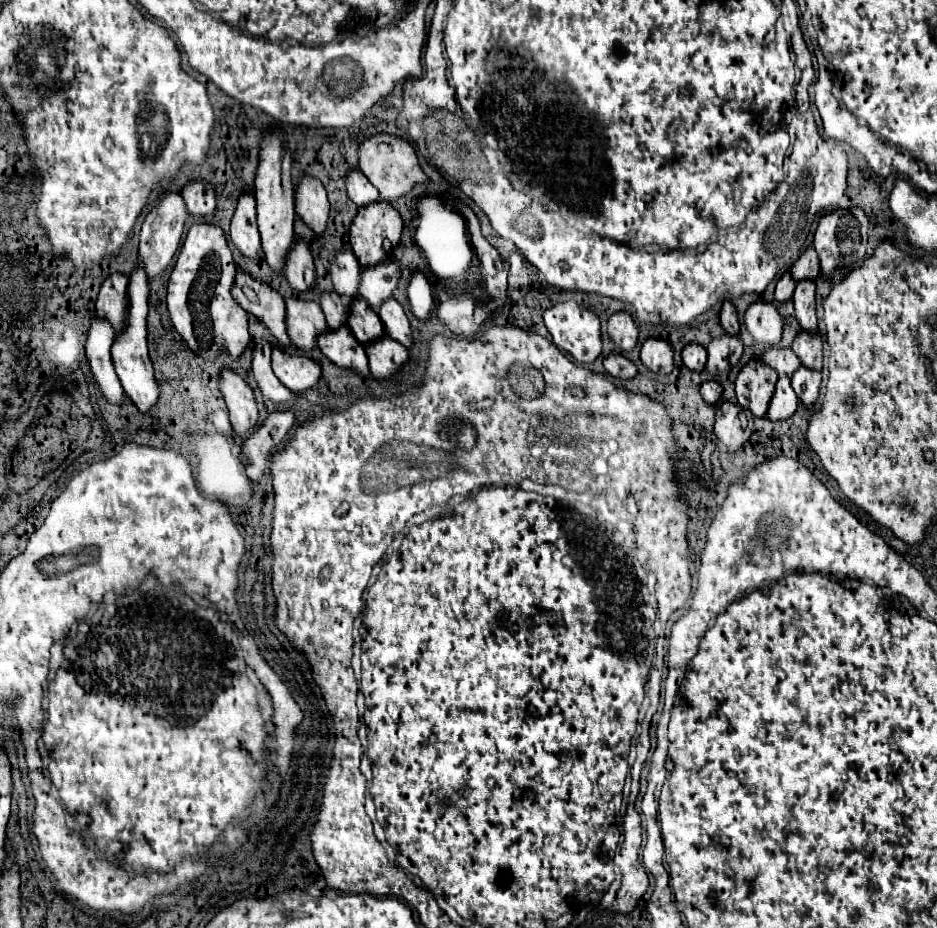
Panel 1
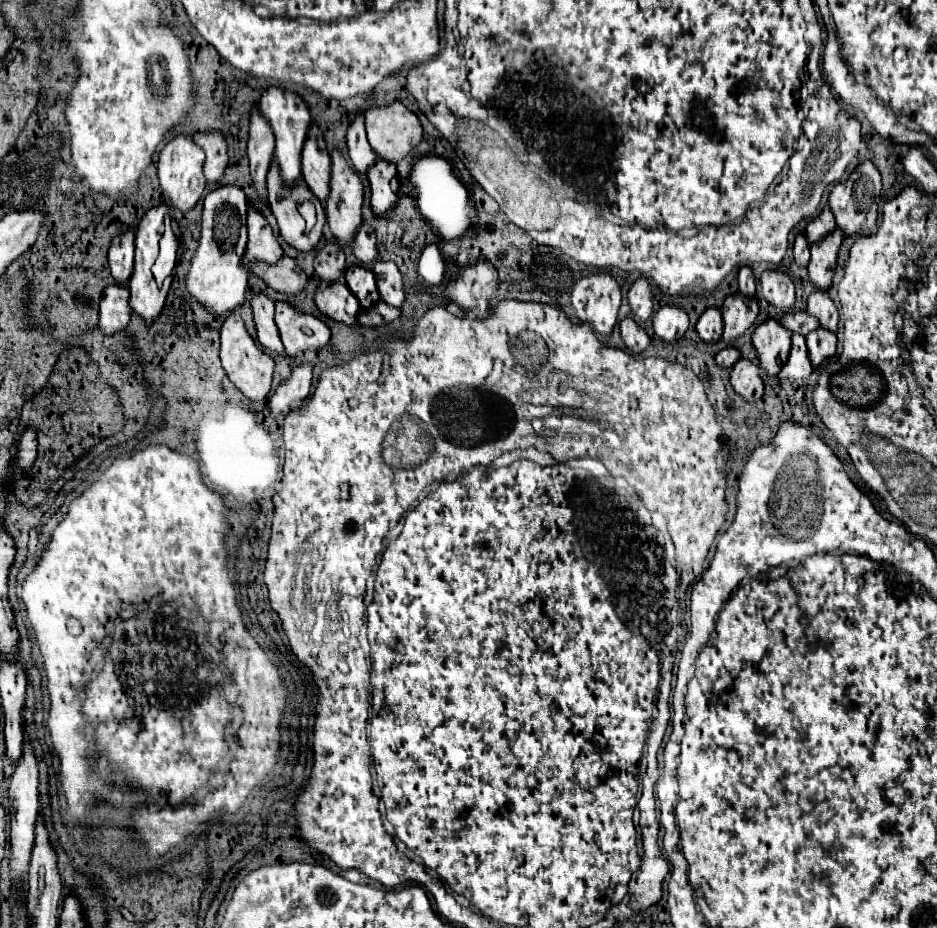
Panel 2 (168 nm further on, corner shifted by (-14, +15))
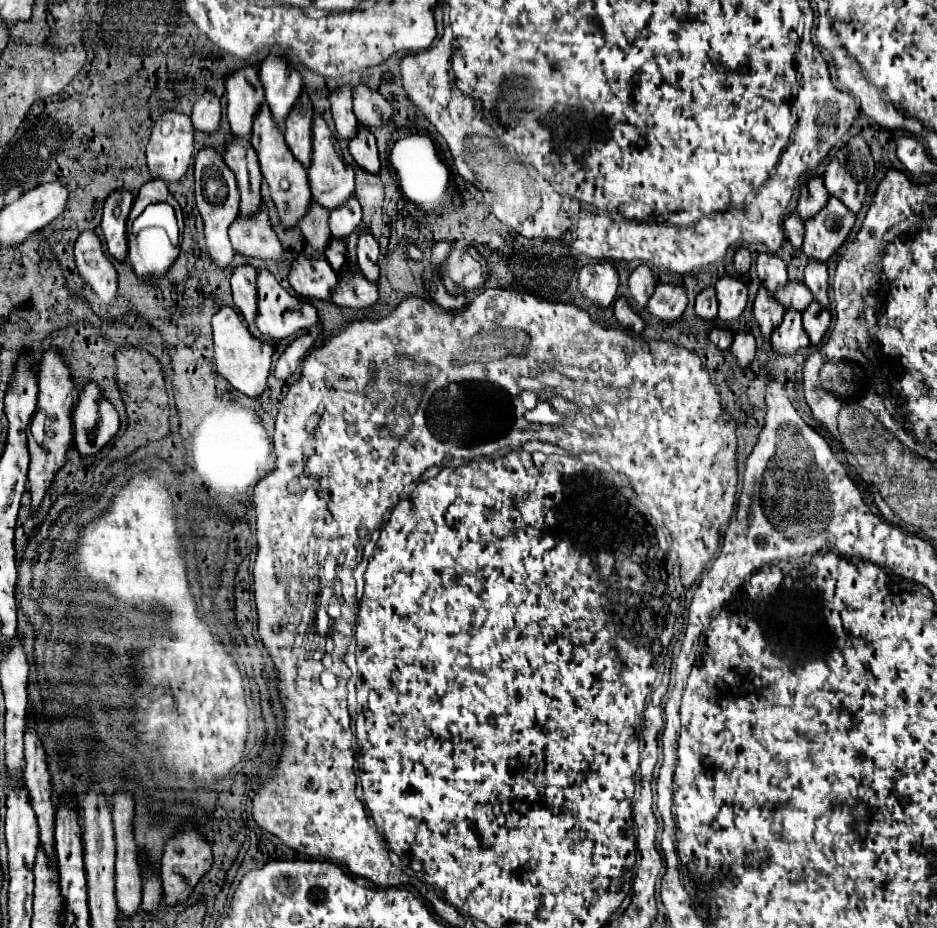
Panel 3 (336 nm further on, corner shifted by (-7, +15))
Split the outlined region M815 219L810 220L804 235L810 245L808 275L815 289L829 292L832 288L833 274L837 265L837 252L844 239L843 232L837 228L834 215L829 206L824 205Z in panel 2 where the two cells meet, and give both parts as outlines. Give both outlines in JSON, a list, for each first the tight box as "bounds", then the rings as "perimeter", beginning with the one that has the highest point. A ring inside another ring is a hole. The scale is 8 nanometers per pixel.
[{"bounds":[803,205,837,246],"perimeter":[[[824,205],[819,212],[818,217],[810,220],[805,232],[803,232],[810,246],[822,241],[824,237],[828,237],[837,228],[834,215],[832,215],[828,205]]]},{"bounds":[806,228,843,292],"perimeter":[[[835,228],[828,237],[810,246],[810,261],[806,268],[816,290],[829,292],[833,289],[831,279],[838,263],[837,252],[843,239],[843,232]]]}]

